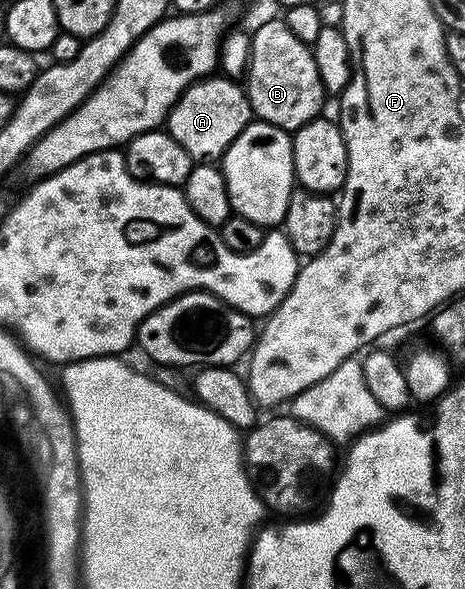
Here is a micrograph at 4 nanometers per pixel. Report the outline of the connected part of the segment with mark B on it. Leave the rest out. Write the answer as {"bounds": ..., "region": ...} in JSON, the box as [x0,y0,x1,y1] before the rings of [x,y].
{"bounds":[246,18,326,132],"region":[[[280,18],[259,23],[251,31],[251,35],[252,55],[246,64],[246,70],[248,70],[246,93],[253,115],[259,121],[269,122],[289,132],[295,132],[298,128],[302,128],[302,124],[321,117],[322,112],[316,109],[316,106],[320,107],[322,111],[325,109],[326,95],[322,76],[318,76],[318,64],[312,66],[314,62],[312,47],[307,46],[302,40],[298,40],[298,36],[294,36],[294,32],[290,32],[288,25]]]}

